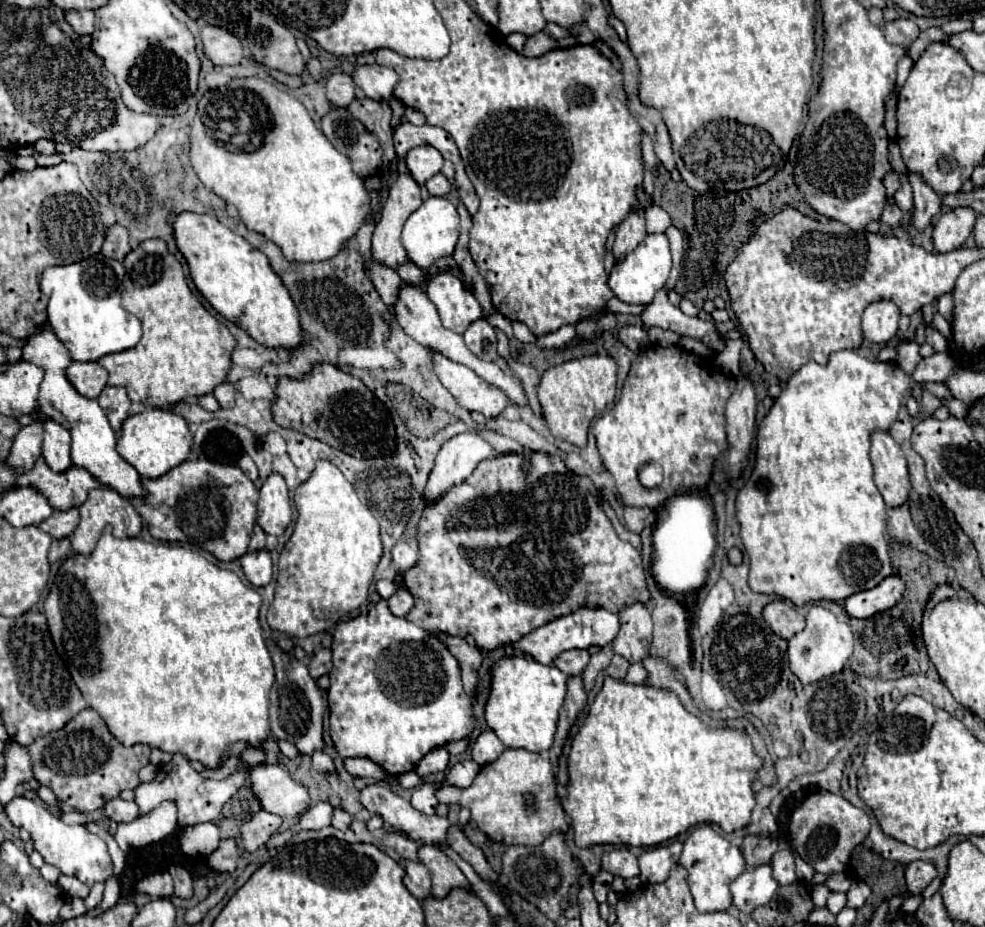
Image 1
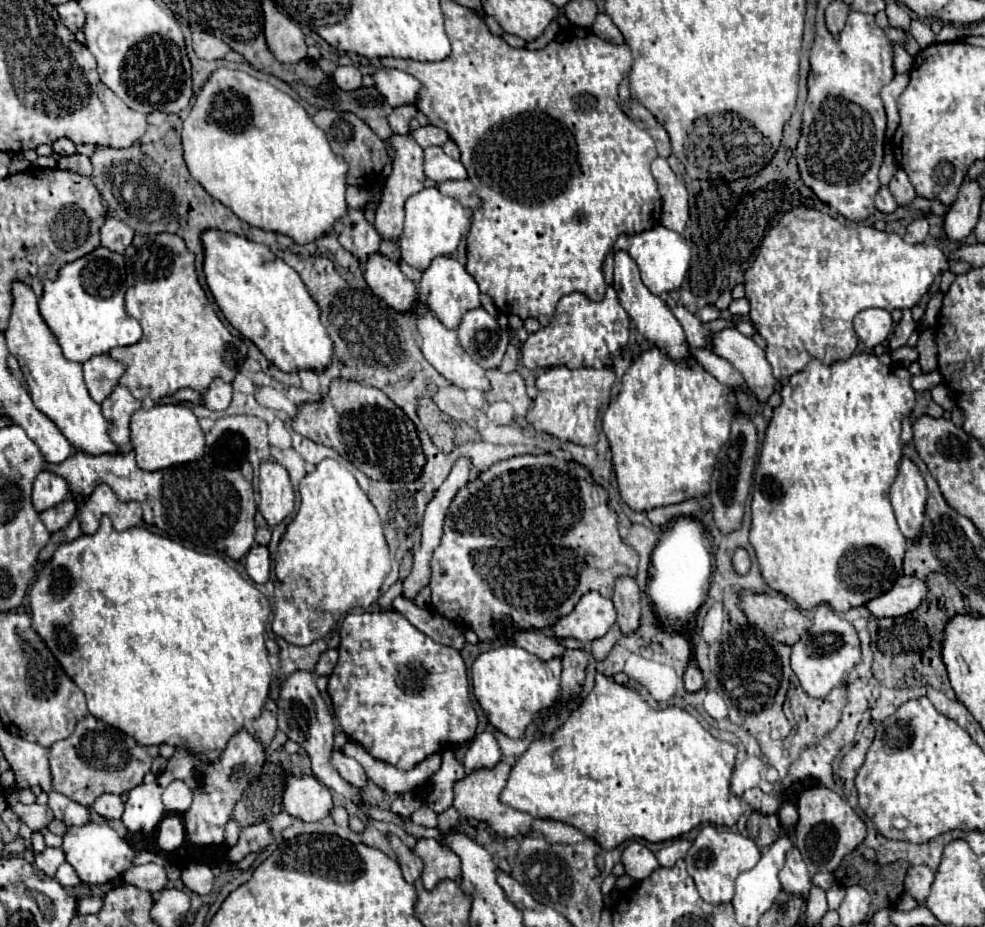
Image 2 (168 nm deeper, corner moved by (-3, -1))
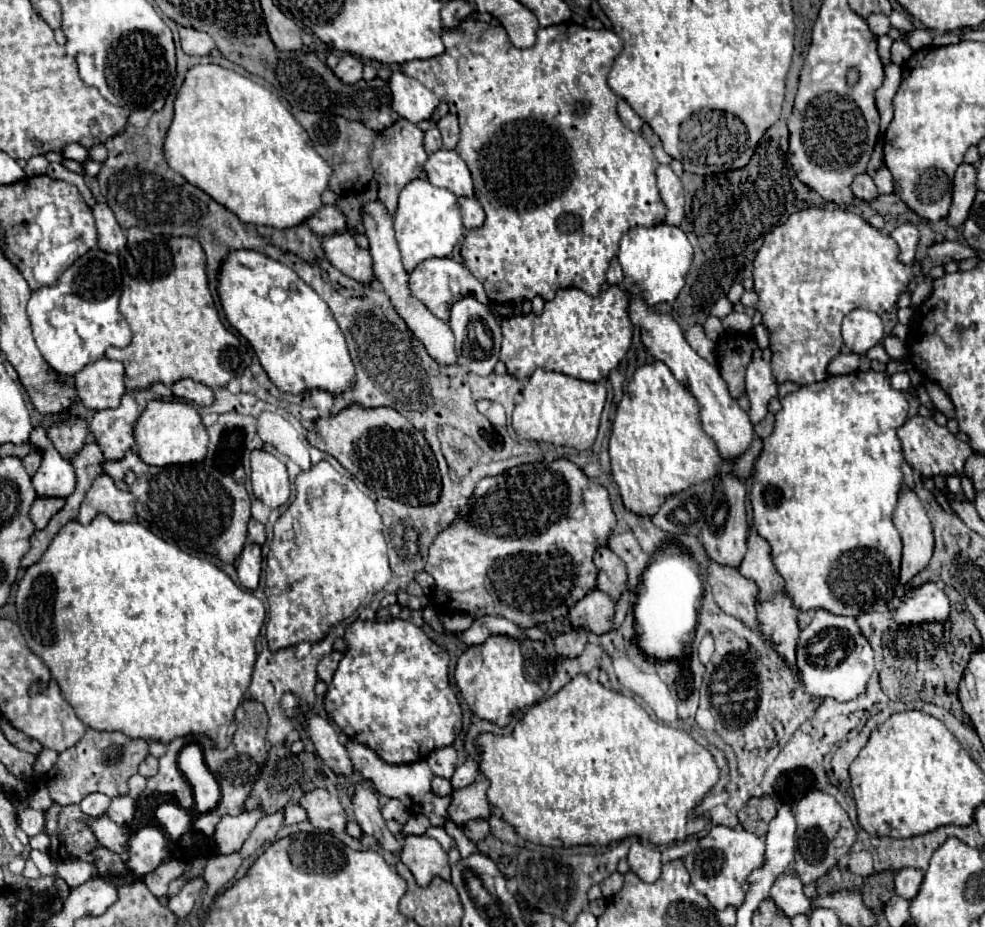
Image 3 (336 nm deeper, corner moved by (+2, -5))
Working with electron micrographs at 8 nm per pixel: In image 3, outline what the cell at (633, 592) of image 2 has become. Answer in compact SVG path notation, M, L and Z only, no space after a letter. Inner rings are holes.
M601 546L593 560L597 566L597 588L607 592L613 600L619 600L627 588L627 568L623 560L609 546Z

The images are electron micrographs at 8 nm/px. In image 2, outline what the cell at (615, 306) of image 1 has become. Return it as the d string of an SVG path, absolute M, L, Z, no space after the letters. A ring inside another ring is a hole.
M654 158L652 176L658 184L662 196L662 218L660 224L682 234L688 220L688 192L682 182L678 182L676 174L670 170L664 158Z

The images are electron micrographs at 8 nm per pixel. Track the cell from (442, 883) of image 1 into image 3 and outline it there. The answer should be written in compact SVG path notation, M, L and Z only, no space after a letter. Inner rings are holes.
M405 836L401 862L413 872L419 886L427 886L435 876L449 880L447 852L429 836Z

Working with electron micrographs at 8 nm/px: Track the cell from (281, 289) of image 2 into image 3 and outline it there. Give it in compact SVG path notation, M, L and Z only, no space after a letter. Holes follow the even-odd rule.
M235 250L219 272L219 298L227 320L249 340L271 382L287 394L325 390L339 396L353 388L355 366L327 304L291 268L255 252Z

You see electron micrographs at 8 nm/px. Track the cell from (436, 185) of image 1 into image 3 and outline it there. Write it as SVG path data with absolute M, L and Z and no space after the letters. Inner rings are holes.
M457 198L459 206L461 206L461 216L463 216L463 226L467 230L479 228L485 220L485 212L481 208L481 204L477 202L477 198Z

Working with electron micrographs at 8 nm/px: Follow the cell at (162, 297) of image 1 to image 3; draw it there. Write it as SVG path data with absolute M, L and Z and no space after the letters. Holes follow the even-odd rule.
M129 228L127 246L119 258L123 266L119 312L125 316L133 340L125 348L111 346L105 356L125 364L127 390L147 388L153 382L171 386L181 378L219 388L243 374L251 358L241 340L219 320L207 280L207 258L195 238L157 236L143 228Z

